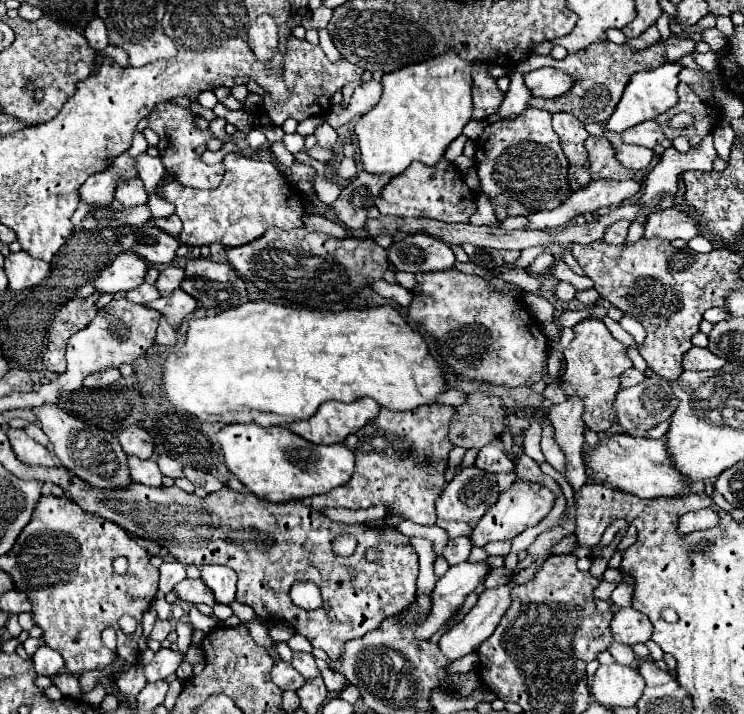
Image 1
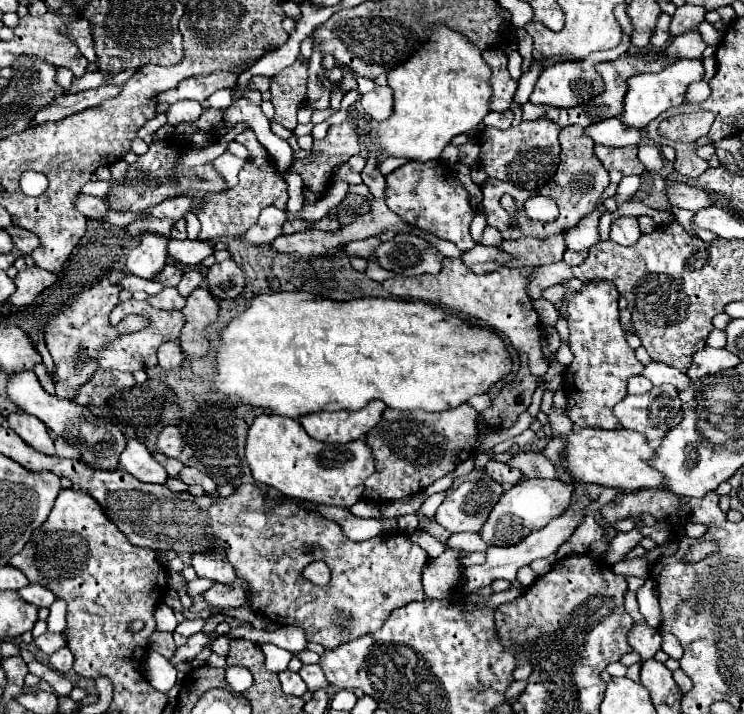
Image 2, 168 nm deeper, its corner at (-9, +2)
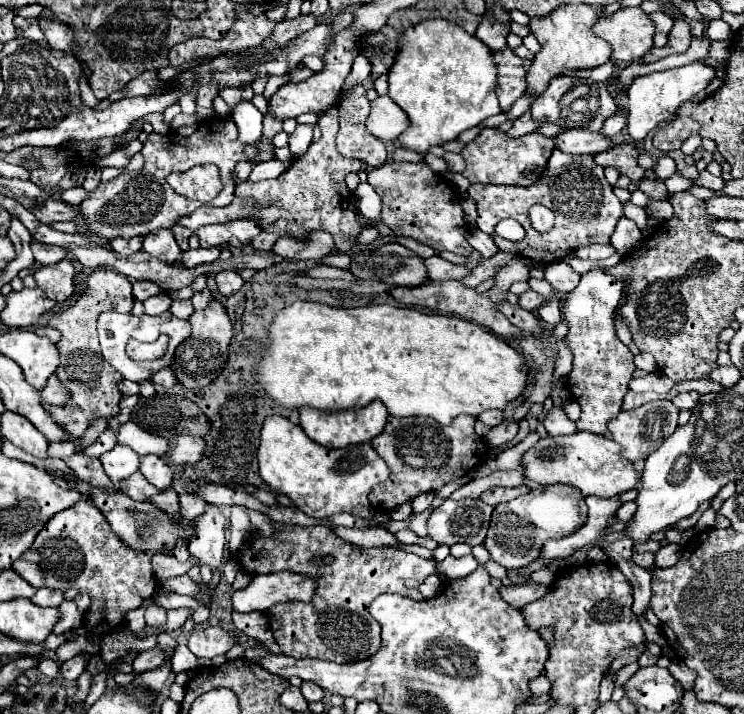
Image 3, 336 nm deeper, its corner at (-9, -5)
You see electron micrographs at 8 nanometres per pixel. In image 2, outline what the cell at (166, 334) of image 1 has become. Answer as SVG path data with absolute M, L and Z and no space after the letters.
M176 341L172 343L164 343L160 349L158 349L158 365L166 371L170 369L176 369L180 363L182 363L184 355L180 351L180 345Z

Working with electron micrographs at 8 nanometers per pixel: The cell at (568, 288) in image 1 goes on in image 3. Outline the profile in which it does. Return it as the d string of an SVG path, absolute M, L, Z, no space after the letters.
M528 290L528 292L524 292L522 296L520 296L520 306L524 308L524 310L538 310L540 306L544 306L548 302L548 298L544 298L542 294L538 294L538 292L534 292L534 290Z

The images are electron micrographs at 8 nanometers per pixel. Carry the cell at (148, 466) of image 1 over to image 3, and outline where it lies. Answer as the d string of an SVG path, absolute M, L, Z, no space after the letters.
M116 444L110 452L102 454L100 460L104 472L110 476L114 484L130 478L134 472L140 470L140 454L136 454L134 450L130 450L130 446L124 444Z

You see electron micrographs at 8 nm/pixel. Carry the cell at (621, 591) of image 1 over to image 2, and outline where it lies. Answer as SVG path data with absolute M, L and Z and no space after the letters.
M646 581L644 587L638 591L638 603L640 603L640 613L644 615L646 623L654 629L660 627L662 621L662 613L660 613L660 605L658 605L658 595L656 595L656 587L654 581Z

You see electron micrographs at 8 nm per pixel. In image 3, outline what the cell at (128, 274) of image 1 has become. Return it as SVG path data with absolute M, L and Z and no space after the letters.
M156 230L156 232L150 232L146 238L144 238L144 244L142 244L142 250L144 252L150 252L150 256L164 256L166 258L166 264L174 264L178 258L180 258L180 248L174 240L174 234L170 230Z

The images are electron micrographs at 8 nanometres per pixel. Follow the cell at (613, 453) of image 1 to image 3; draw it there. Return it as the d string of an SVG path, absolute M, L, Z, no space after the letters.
M576 432L572 436L542 438L522 458L526 478L538 484L568 484L578 488L584 496L612 498L622 492L634 490L638 484L638 472L630 460L622 456L620 444L606 436L592 432Z

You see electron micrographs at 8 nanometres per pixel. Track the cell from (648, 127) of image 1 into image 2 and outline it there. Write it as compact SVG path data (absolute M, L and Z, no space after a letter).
M606 119L606 121L598 121L590 127L584 129L586 137L590 137L592 141L606 145L606 147L626 147L626 145L638 145L638 141L642 139L642 131L624 125L620 119Z

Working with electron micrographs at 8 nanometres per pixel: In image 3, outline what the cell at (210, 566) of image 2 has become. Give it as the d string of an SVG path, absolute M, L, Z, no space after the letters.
M206 506L206 512L196 518L194 536L188 542L190 556L202 566L208 566L212 572L220 572L224 560L224 546L226 546L226 518L224 514L214 508Z

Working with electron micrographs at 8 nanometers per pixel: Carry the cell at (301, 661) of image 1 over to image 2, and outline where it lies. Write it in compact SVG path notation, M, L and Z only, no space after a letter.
M302 665L302 669L300 669L298 673L300 673L300 677L306 681L310 693L328 687L328 681L326 681L320 665Z

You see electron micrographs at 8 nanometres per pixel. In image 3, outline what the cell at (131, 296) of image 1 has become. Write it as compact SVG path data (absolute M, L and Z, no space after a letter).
M176 300L176 302L170 304L168 310L170 310L174 316L178 316L178 318L188 318L188 316L194 312L190 300Z

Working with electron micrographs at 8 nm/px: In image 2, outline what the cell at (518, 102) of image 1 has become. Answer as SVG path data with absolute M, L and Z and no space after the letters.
M504 111L504 113L488 113L484 119L482 119L482 123L484 125L492 125L492 127L498 127L498 129L508 129L510 125L512 125L512 119L514 119L514 115L512 115L512 111Z

